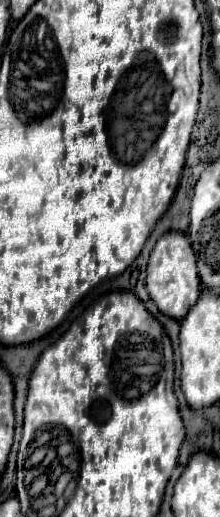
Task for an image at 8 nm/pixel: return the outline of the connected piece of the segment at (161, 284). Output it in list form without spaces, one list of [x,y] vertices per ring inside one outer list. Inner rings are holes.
[[[167,231],[157,239],[149,257],[145,281],[151,299],[157,303],[163,315],[169,315],[173,319],[183,319],[189,313],[189,309],[197,303],[201,295],[201,281],[195,265],[195,255],[191,253],[191,243],[187,241],[185,233]]]

